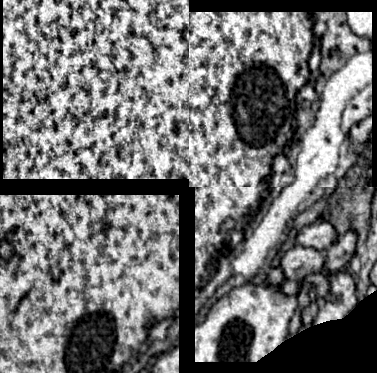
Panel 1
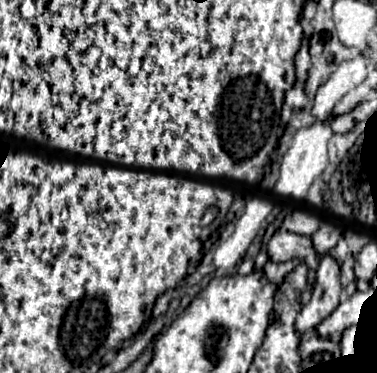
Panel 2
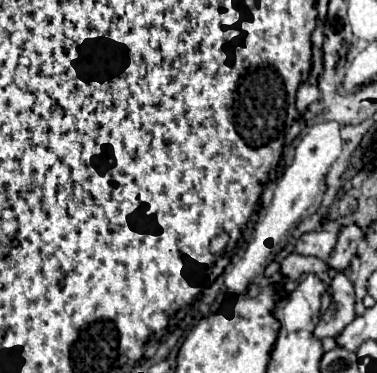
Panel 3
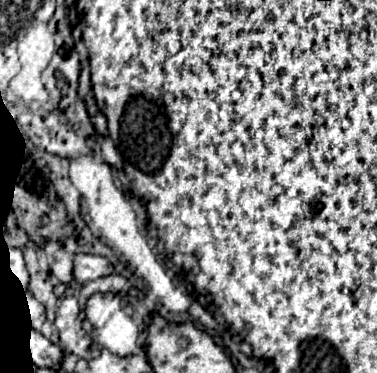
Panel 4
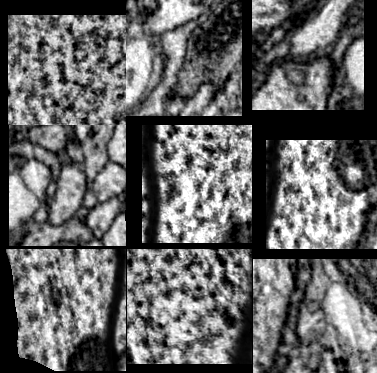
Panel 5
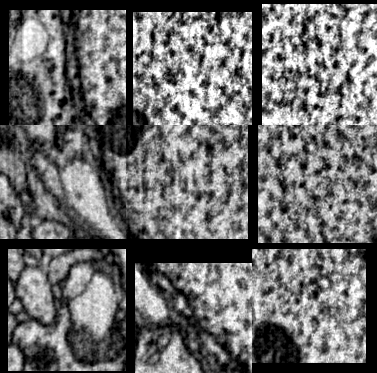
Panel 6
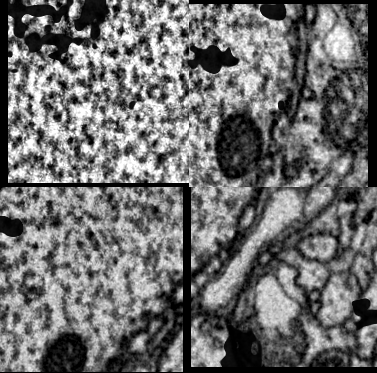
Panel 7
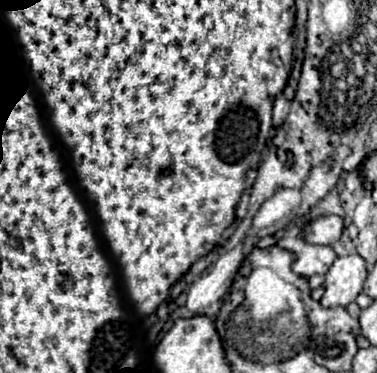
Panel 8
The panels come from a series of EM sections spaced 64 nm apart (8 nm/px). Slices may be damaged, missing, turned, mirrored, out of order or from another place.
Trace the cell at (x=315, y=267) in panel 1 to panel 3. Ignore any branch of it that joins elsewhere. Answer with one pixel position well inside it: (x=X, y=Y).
(x=294, y=266)

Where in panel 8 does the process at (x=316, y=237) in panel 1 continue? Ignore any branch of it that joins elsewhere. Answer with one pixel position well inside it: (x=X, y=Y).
(x=324, y=231)

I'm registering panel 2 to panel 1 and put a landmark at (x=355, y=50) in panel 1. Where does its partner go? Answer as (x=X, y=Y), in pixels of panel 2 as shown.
(x=345, y=51)

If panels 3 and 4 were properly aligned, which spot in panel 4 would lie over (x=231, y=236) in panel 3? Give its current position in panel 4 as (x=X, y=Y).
(x=178, y=255)

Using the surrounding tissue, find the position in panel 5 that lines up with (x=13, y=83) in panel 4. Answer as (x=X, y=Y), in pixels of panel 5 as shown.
(x=370, y=338)

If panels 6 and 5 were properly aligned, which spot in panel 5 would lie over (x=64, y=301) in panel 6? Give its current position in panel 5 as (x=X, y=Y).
(x=43, y=197)

